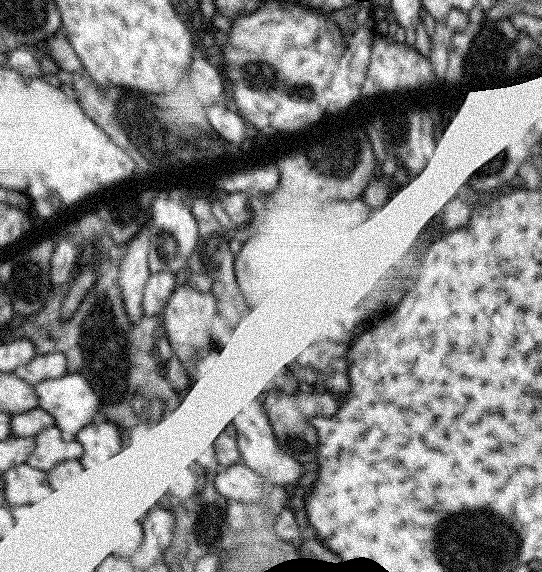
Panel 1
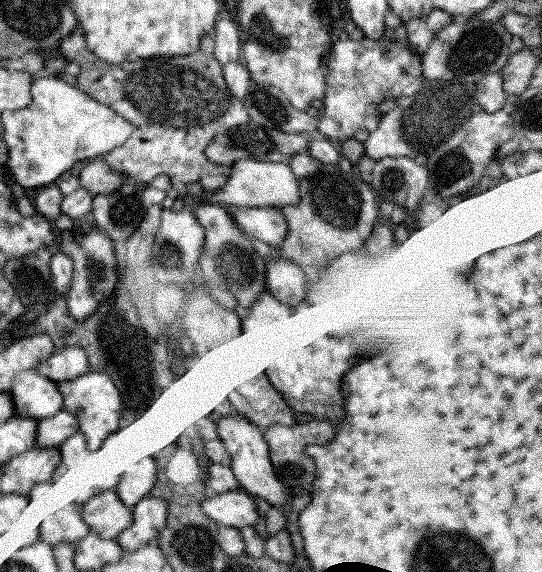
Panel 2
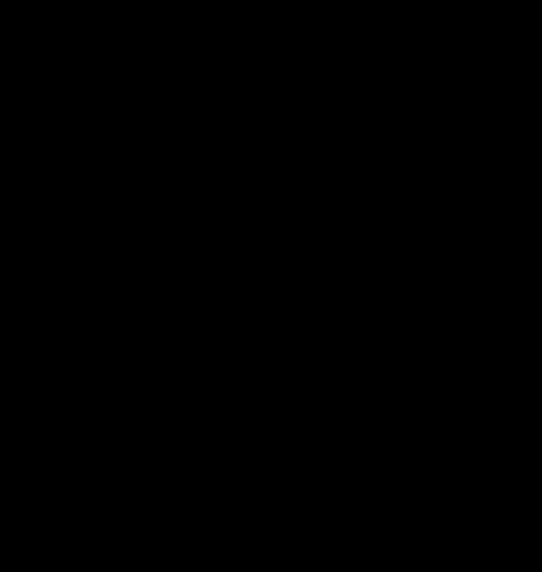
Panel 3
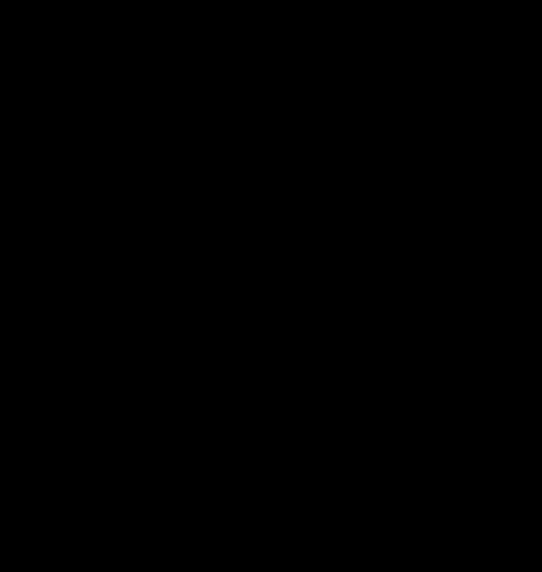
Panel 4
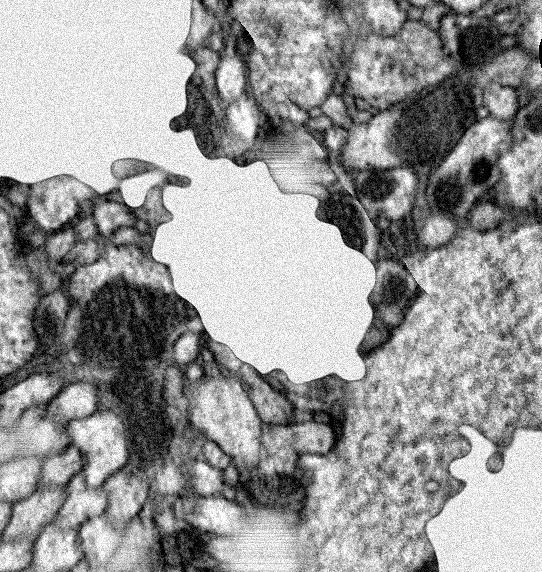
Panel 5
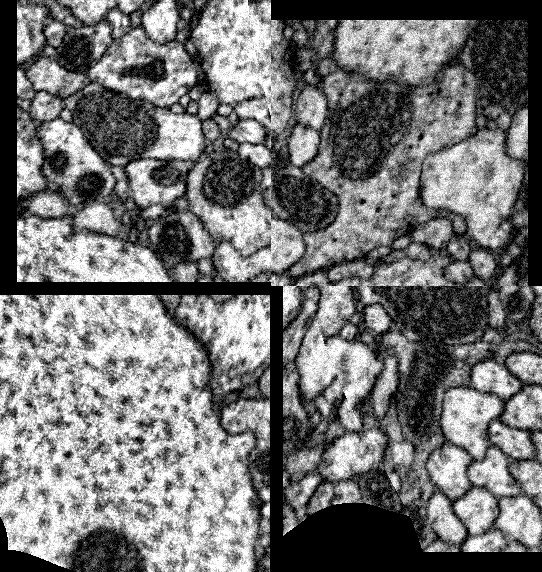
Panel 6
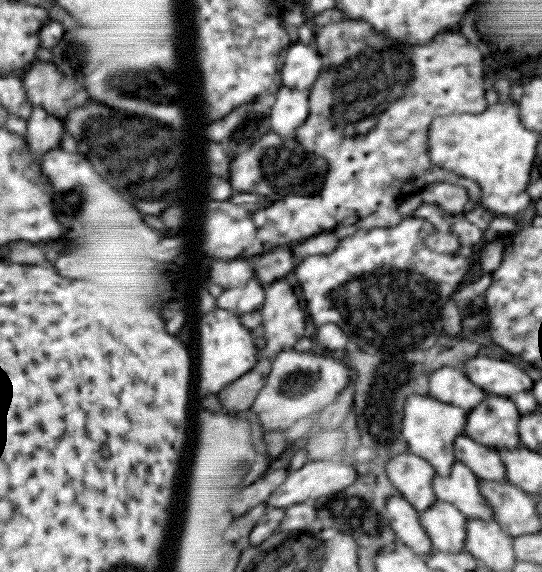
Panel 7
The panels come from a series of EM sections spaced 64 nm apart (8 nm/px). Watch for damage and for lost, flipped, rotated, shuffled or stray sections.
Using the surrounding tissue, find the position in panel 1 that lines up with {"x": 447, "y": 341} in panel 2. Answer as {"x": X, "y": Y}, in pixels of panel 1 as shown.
{"x": 437, "y": 304}

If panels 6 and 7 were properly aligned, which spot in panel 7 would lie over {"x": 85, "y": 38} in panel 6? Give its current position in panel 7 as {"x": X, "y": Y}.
{"x": 83, "y": 41}

